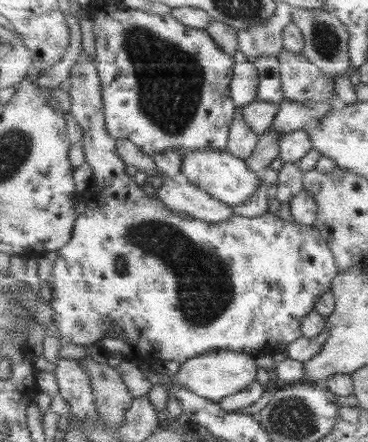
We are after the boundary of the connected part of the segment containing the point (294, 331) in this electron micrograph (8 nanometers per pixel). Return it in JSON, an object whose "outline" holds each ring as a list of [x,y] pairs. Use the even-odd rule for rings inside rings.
{"outline":[[[83,51],[77,64],[72,67],[71,77],[71,87],[67,89],[71,101],[70,113],[82,128],[83,135],[80,142],[85,151],[87,163],[92,167],[94,177],[90,186],[92,195],[90,195],[85,212],[81,214],[75,225],[74,238],[58,251],[58,256],[54,261],[52,277],[49,280],[54,284],[53,295],[46,293],[46,297],[51,301],[50,307],[55,312],[53,323],[57,326],[59,333],[63,337],[68,337],[71,343],[76,345],[84,347],[96,345],[99,351],[106,356],[123,353],[126,360],[134,360],[136,363],[146,365],[154,364],[156,361],[178,361],[182,364],[201,354],[217,350],[248,353],[256,357],[261,351],[272,354],[276,345],[289,346],[293,341],[301,339],[303,320],[313,312],[320,298],[328,291],[332,291],[334,279],[340,272],[333,250],[330,249],[329,242],[320,234],[320,231],[314,226],[293,222],[286,214],[276,217],[272,213],[266,213],[262,217],[252,218],[235,214],[234,217],[230,217],[230,221],[222,221],[222,223],[200,221],[197,218],[182,219],[159,198],[144,193],[143,189],[134,183],[133,177],[126,175],[126,163],[118,157],[116,138],[111,136],[106,125],[105,103],[97,62],[92,61],[88,53]]]}

